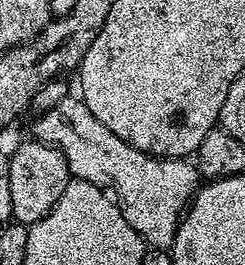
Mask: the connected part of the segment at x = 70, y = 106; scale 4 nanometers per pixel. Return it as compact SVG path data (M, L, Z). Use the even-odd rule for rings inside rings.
M72 94L53 109L39 113L35 119L31 135L59 150L75 179L90 182L108 193L118 206L122 218L134 226L149 249L171 249L176 241L180 219L188 211L202 180L195 163L184 158L151 156L149 152L122 142L114 130L106 130L106 126L102 126L102 122L90 114L90 106Z

